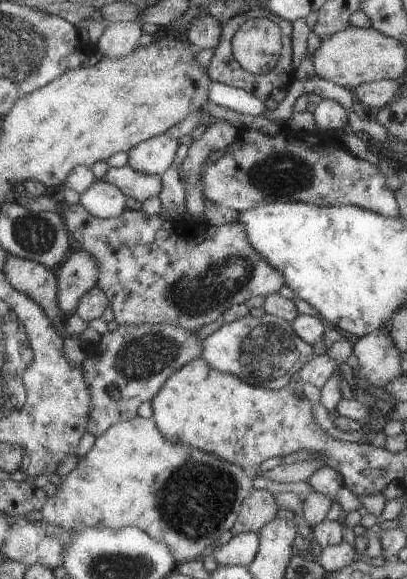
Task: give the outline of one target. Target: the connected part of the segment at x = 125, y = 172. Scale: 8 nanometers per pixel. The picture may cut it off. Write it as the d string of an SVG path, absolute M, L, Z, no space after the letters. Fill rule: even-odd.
M129 165L123 167L109 167L107 173L101 177L101 181L111 183L131 199L137 199L139 203L159 195L162 191L162 177L139 173Z

